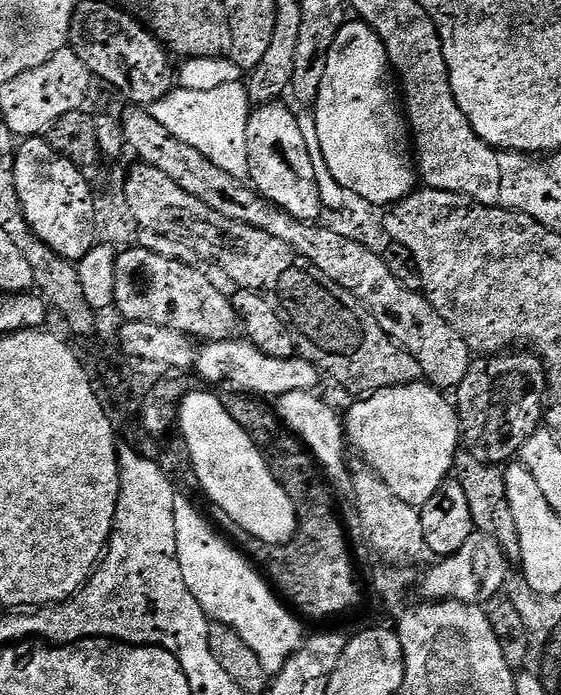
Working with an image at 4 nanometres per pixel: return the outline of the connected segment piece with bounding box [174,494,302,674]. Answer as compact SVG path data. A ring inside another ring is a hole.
M184 494L174 498L174 534L182 578L186 578L190 594L194 594L209 621L232 625L238 638L242 638L242 642L246 642L246 646L258 654L258 662L262 662L264 672L280 672L302 643L301 621L285 607L281 597L270 587L269 581L250 563L249 557L243 551L235 552L200 517L199 510Z

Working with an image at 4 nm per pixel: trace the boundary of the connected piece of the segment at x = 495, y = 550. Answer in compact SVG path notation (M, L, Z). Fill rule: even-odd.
M473 530L470 538L462 542L462 546L452 556L445 556L424 576L420 584L420 592L425 601L439 602L457 600L463 604L485 605L488 600L501 595L505 591L504 583L508 580L510 561L505 556L502 546L490 538L490 534L482 534Z

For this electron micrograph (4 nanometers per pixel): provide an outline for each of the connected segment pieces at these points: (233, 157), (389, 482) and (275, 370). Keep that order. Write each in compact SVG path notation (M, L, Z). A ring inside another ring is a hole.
M238 82L218 86L215 90L174 88L158 102L149 105L148 111L170 134L194 147L200 154L206 155L214 166L218 166L235 180L245 181L249 177L246 126L251 109L247 87Z
M427 382L414 384L399 384L386 390L365 395L346 416L346 440L360 451L359 459L367 467L376 469L384 479L386 486L402 498L402 502L422 506L434 498L434 490L442 486L442 482L449 479L456 463L456 453L462 444L460 421L451 399L448 400L443 391L433 388Z
M247 339L214 340L205 343L197 351L194 372L212 384L232 384L233 389L257 398L279 398L291 392L310 392L319 389L322 373L315 364L299 355L291 358L270 358L270 354L262 354Z

